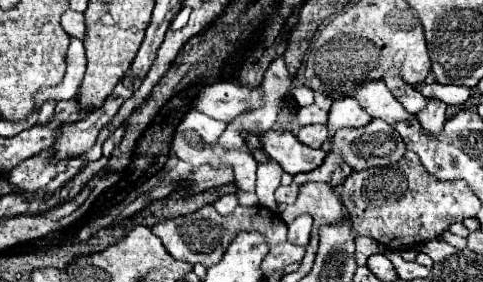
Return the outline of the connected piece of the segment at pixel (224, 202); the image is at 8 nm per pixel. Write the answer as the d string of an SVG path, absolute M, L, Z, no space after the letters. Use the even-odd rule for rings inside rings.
M222 195L218 197L218 201L214 203L214 207L220 211L220 213L232 213L234 207L236 207L236 197L234 195Z

